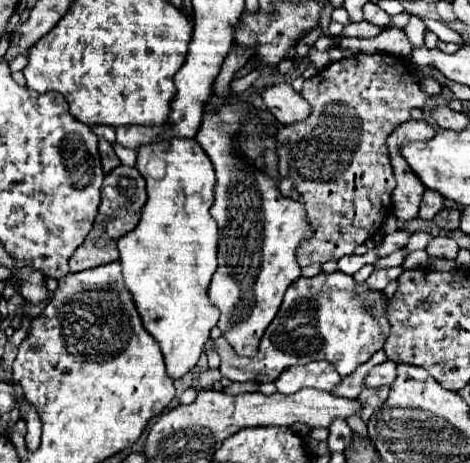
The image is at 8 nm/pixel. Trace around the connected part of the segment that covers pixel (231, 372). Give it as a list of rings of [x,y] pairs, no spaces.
[[[340,271],[316,277],[296,279],[282,301],[276,319],[268,325],[256,355],[240,357],[228,345],[224,337],[206,343],[204,351],[216,351],[222,359],[222,377],[230,381],[276,381],[282,371],[294,365],[306,365],[312,361],[328,361],[336,367],[340,377],[350,375],[358,365],[366,363],[378,349],[382,349],[388,337],[388,311],[386,301],[378,291],[370,291],[366,283],[356,283],[350,275]]]

